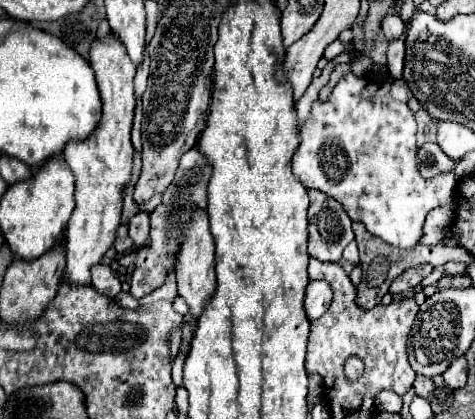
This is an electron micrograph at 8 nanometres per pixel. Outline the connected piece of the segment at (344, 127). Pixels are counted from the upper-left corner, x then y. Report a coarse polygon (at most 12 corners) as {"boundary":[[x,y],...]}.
{"boundary":[[405,80],[313,102],[297,180],[411,252],[455,178],[417,170]]}

